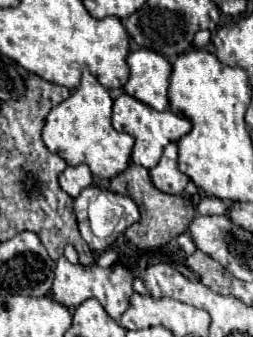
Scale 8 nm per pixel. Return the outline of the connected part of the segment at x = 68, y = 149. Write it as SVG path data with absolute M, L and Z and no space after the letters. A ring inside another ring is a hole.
M86 70L82 72L80 86L74 90L70 98L60 102L50 110L42 128L42 140L46 148L66 160L70 166L78 166L80 162L90 166L90 172L98 178L112 178L122 172L132 154L134 138L124 132L116 132L110 124L112 116L112 98L108 90Z

